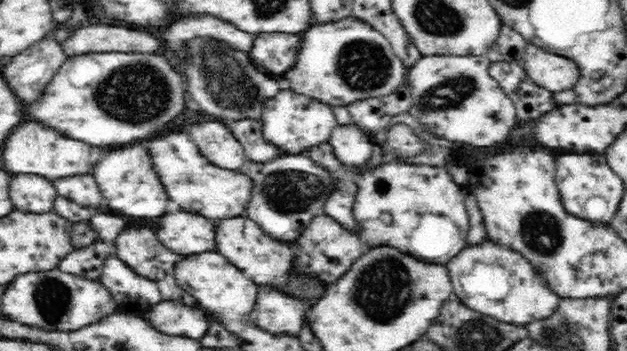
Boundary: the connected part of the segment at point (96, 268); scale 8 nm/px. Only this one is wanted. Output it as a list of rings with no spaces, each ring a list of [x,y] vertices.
[[[92,242],[76,248],[64,262],[60,262],[59,270],[98,279],[103,274],[103,267],[114,248],[104,242]]]

